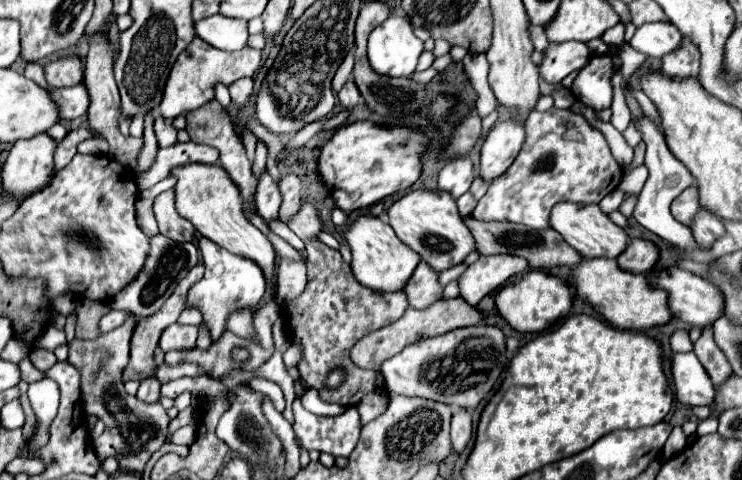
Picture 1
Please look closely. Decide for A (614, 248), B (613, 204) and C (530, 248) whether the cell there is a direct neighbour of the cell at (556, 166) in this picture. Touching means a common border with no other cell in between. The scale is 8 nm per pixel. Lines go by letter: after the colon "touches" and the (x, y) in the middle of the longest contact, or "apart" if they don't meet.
A: touches (569, 201)
B: touches (607, 195)
C: touches (510, 221)

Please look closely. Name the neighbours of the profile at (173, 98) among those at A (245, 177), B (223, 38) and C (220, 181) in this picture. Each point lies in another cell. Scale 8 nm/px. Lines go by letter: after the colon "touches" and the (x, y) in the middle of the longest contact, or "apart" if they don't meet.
A: touches (201, 107)
B: touches (218, 47)
C: apart

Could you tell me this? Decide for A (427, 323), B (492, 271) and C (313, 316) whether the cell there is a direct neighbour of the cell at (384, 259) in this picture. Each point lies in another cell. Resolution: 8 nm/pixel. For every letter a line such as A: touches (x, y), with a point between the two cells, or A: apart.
A: apart
B: apart
C: touches (370, 287)

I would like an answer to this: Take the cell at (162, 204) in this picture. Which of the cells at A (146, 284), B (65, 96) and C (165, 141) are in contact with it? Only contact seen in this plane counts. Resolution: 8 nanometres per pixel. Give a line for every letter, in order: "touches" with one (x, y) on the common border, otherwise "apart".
A: touches (175, 239)
B: apart
C: apart

